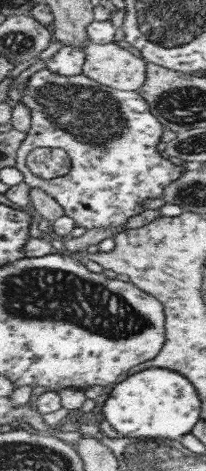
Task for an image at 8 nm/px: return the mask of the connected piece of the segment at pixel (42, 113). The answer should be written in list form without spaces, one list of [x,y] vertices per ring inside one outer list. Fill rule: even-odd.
[[[45,67],[42,70],[38,70],[36,73],[32,74],[26,82],[26,88],[22,91],[22,97],[20,100],[24,100],[24,104],[28,104],[32,111],[32,127],[27,133],[26,139],[22,142],[20,148],[18,148],[17,153],[17,164],[16,168],[21,171],[24,175],[24,180],[30,187],[38,187],[44,189],[48,195],[51,195],[62,207],[65,209],[65,215],[71,217],[75,220],[78,227],[84,227],[87,229],[98,229],[98,227],[124,227],[128,223],[128,219],[144,213],[146,208],[146,201],[148,199],[162,199],[165,195],[166,187],[174,181],[178,181],[187,171],[180,165],[174,165],[172,161],[168,160],[162,152],[158,151],[158,145],[162,143],[162,135],[164,135],[164,130],[166,129],[165,124],[157,119],[156,116],[150,110],[150,104],[146,101],[145,96],[140,95],[137,91],[122,91],[117,90],[97,81],[90,79],[90,76],[84,75],[83,73],[75,76],[65,76],[59,73],[53,72],[52,70]],[[38,148],[62,148],[66,150],[68,157],[72,158],[72,169],[68,175],[54,179],[44,179],[34,175],[34,172],[29,168],[27,164],[27,158],[30,152],[33,152]]]

